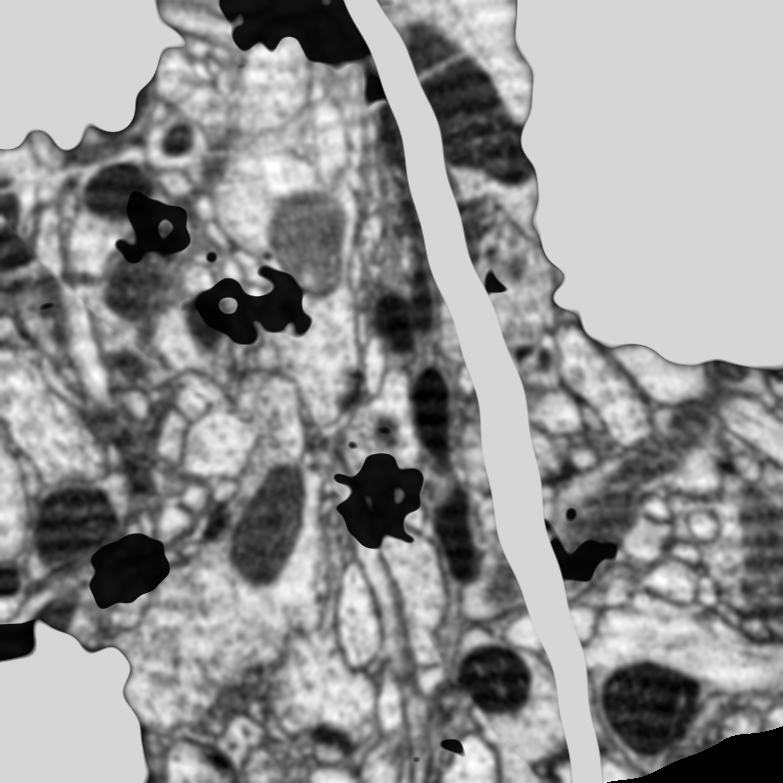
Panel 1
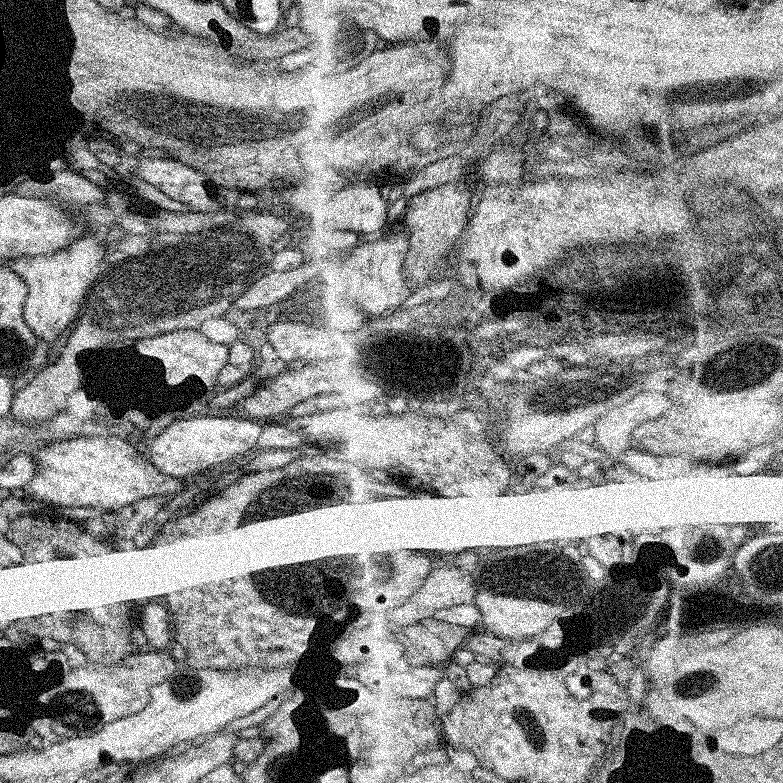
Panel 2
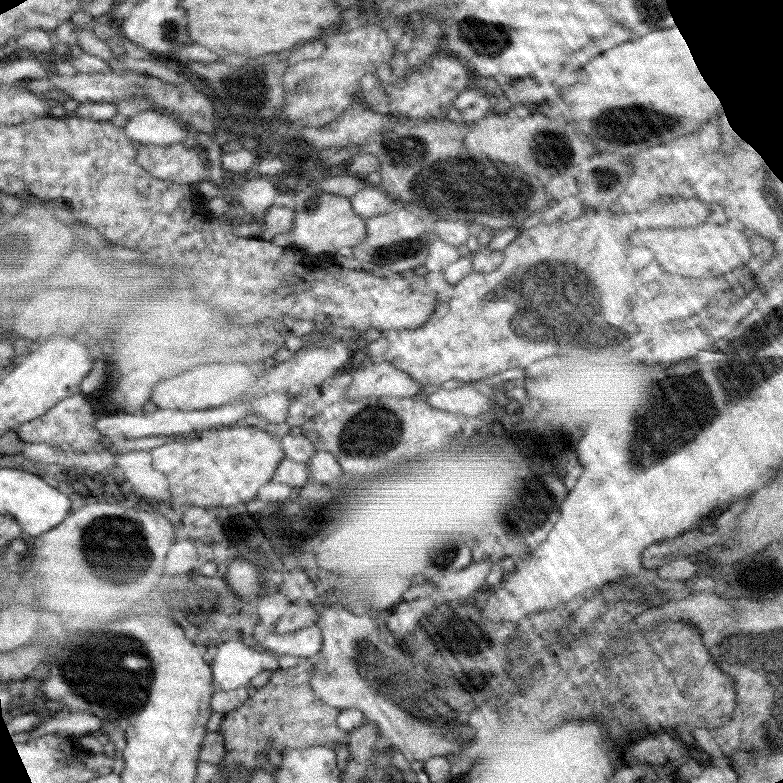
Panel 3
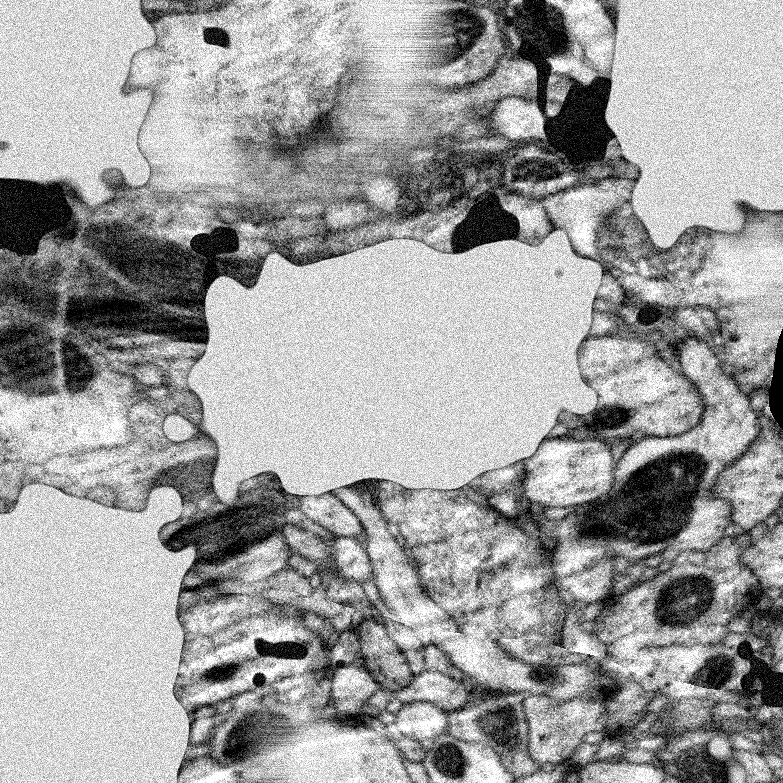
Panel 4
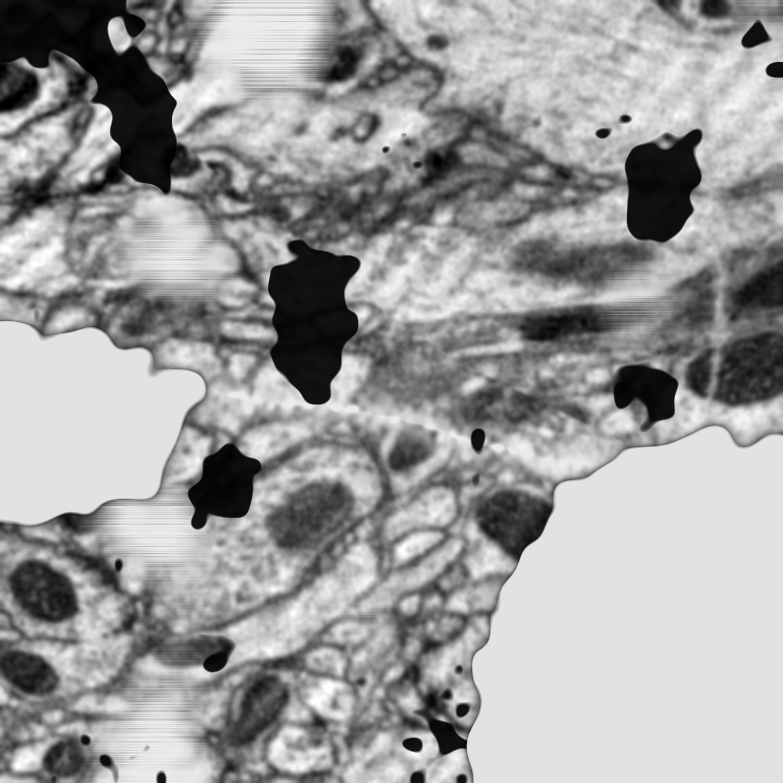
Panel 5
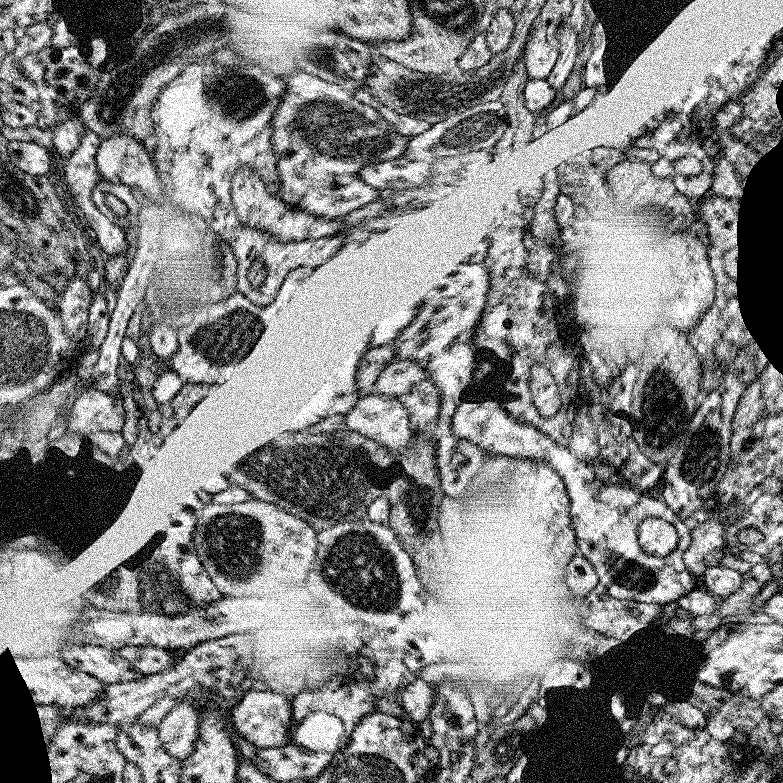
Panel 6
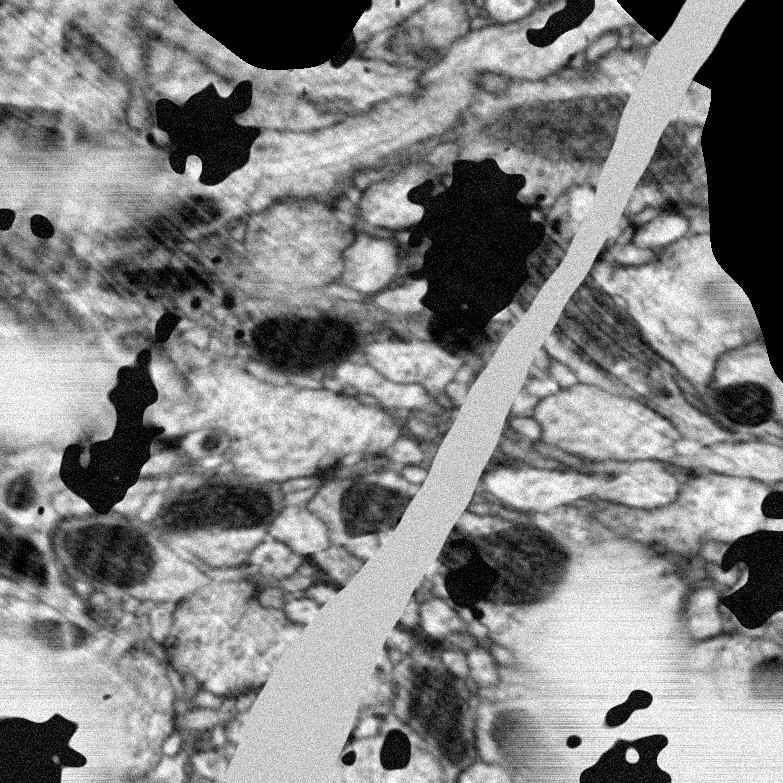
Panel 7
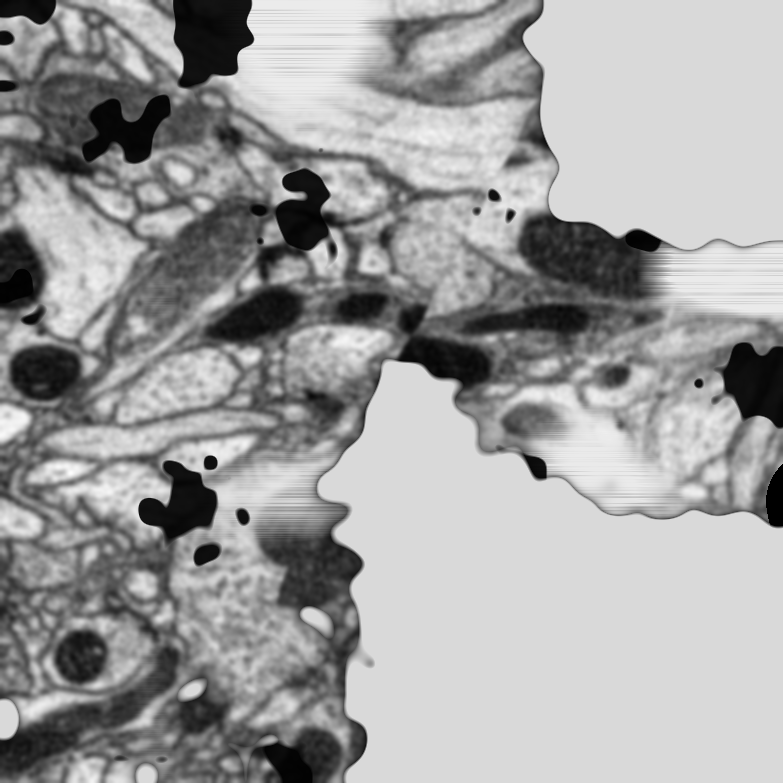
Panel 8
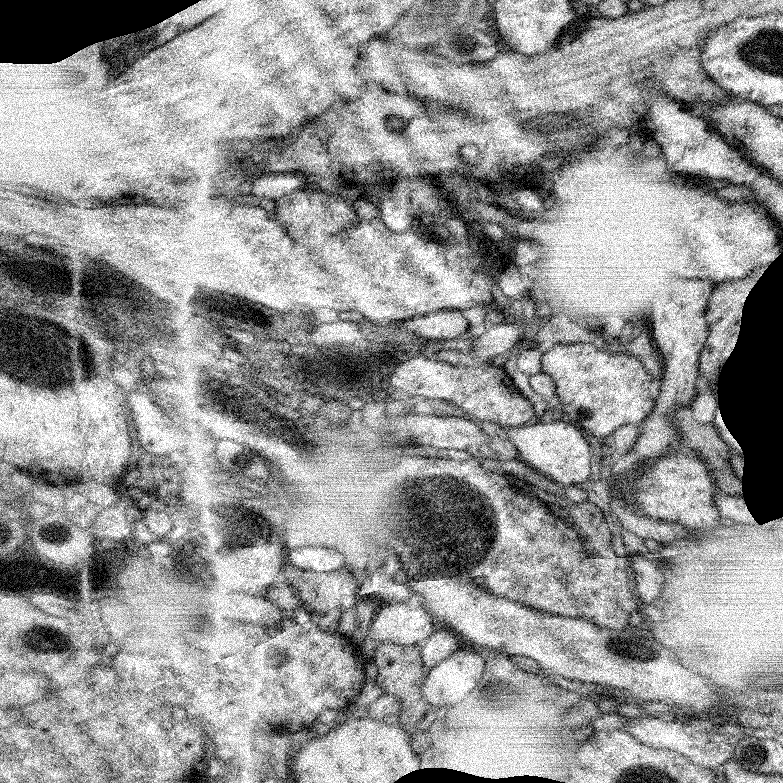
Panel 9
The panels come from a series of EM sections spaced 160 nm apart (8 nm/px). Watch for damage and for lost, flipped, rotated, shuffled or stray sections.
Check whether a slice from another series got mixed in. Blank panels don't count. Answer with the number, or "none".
6

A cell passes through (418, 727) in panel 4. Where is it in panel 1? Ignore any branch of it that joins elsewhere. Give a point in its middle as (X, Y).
(173, 524)

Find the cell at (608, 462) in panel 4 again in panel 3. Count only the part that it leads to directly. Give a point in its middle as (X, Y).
(206, 386)

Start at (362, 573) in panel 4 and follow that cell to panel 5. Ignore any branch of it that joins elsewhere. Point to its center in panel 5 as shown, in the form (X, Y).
(409, 548)

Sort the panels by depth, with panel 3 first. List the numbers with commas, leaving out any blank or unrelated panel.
3, 1, 8, 7, 2, 9, 5, 4

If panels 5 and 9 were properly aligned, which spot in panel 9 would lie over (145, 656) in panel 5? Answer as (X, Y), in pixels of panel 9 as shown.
(648, 652)

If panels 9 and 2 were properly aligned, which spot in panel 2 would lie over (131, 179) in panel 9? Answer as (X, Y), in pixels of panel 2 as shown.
(611, 118)

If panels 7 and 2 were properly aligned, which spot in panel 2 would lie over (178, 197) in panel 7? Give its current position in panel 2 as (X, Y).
(542, 185)

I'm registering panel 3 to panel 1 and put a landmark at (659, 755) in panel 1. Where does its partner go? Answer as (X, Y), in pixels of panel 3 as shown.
(60, 687)

